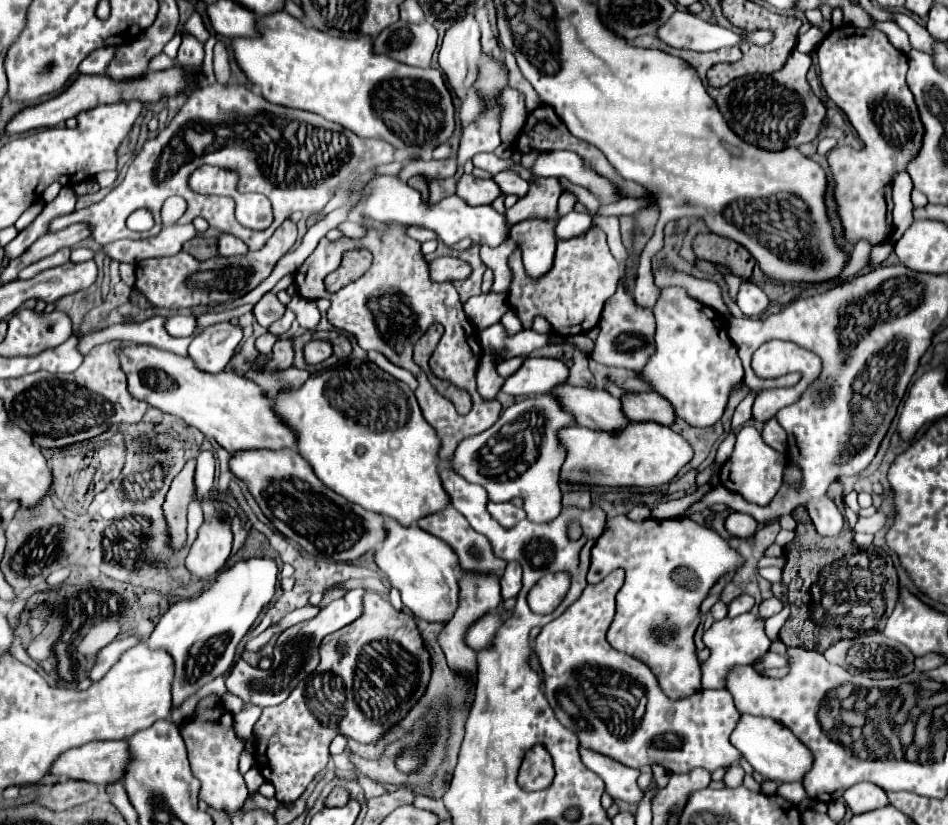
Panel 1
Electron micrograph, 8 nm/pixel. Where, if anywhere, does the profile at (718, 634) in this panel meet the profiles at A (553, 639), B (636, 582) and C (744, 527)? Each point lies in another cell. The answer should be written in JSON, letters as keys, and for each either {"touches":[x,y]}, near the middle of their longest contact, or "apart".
{"A":{"touches":[713,689]},"B":{"touches":[700,676]},"C":"apart"}

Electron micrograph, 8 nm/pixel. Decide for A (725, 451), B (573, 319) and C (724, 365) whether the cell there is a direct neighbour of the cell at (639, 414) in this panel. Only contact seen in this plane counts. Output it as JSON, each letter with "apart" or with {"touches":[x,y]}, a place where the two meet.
{"A":"apart","B":"apart","C":{"touches":[667,400]}}

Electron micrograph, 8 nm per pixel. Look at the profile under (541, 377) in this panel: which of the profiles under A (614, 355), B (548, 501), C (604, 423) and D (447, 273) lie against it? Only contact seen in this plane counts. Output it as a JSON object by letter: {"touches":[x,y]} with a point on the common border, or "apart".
{"A":"apart","B":{"touches":[539,393]},"C":{"touches":[559,385]},"D":"apart"}

